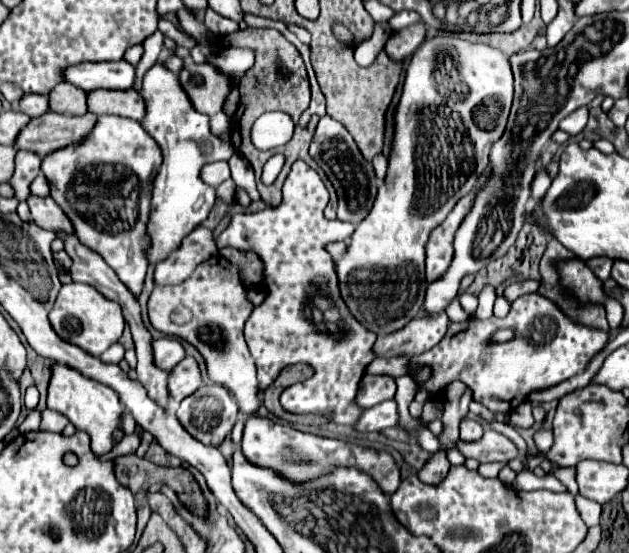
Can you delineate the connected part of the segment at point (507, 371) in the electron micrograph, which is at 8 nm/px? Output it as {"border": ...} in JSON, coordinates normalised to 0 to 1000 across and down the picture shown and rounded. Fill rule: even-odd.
{"border":[[[857,530],[825,537],[803,577],[752,577],[736,584],[733,599],[723,606],[717,606],[717,591],[720,584],[714,584],[714,602],[688,631],[657,646],[657,656],[688,664],[688,682],[672,693],[672,700],[695,711],[707,703],[714,689],[736,689],[752,703],[752,722],[765,725],[781,743],[800,747],[809,747],[831,729],[844,707],[879,700],[930,671],[940,646],[968,617],[965,599],[905,577],[879,544],[870,544],[870,537],[860,537]],[[790,595],[816,595],[819,609],[806,620],[781,620],[777,609]]]}

